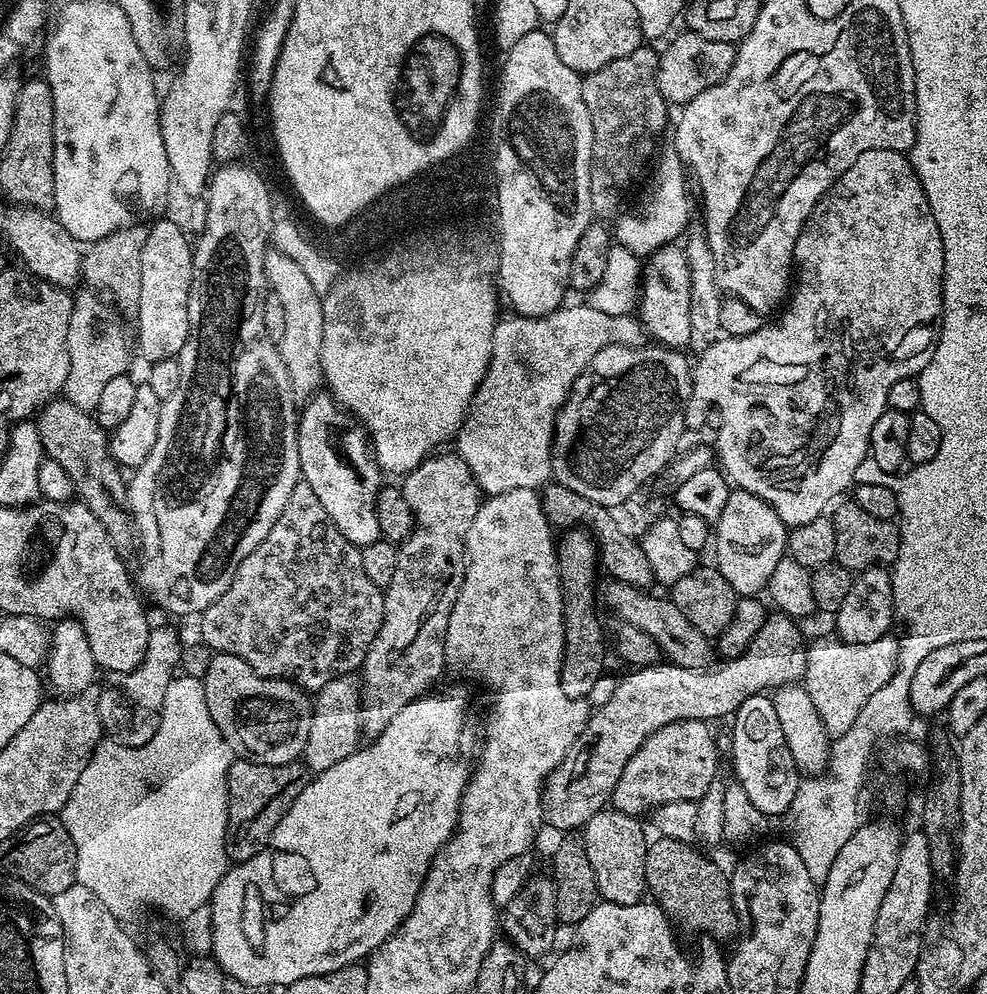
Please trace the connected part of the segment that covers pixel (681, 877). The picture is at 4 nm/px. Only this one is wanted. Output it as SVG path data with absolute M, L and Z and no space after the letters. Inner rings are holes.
M653 839L646 854L644 882L651 899L659 904L677 929L704 932L700 934L723 942L727 936L737 935L738 909L732 903L730 880L710 857L692 847L696 846L686 840Z

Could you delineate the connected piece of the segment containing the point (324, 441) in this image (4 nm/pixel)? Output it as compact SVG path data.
M317 394L305 404L308 405L305 408L303 405L296 425L303 483L314 490L326 514L330 514L330 522L338 526L338 534L342 534L346 542L359 549L370 546L370 542L382 539L376 513L382 469L370 451L370 437L364 431L364 425L351 412L344 411L331 395Z

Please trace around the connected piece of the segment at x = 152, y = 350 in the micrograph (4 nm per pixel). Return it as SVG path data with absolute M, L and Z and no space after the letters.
M165 218L154 221L152 229L149 227L144 233L144 245L140 247L142 294L138 294L138 306L134 319L136 319L136 340L140 343L140 352L145 356L145 361L165 360L171 356L179 357L182 346L186 346L186 338L192 325L188 317L188 299L192 281L192 250L190 236Z

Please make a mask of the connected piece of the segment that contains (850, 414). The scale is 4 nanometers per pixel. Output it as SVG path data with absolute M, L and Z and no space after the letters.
M866 150L866 154L858 154L858 162L854 162L854 166L850 166L850 170L846 170L846 174L842 174L842 178L838 178L836 185L814 206L812 217L804 223L803 230L798 234L798 242L794 246L792 259L794 261L794 287L786 300L788 309L773 324L772 321L765 322L761 328L754 330L754 334L746 334L745 336L721 335L719 338L713 339L709 343L712 345L697 360L694 360L694 367L692 368L693 393L697 397L700 395L703 399L702 401L718 406L722 410L722 424L714 432L714 438L716 438L714 456L718 461L719 467L736 488L746 490L750 494L762 498L770 506L774 506L778 518L782 518L782 522L787 524L789 529L806 526L806 522L814 522L814 518L825 515L826 509L824 507L828 503L831 505L837 499L835 496L839 492L846 491L848 487L849 491L853 487L854 481L857 479L857 477L855 478L856 471L863 466L864 460L866 464L866 461L869 459L868 443L870 442L870 430L874 426L874 422L878 422L878 418L882 418L882 414L889 409L890 386L894 386L894 382L902 382L902 378L919 377L920 371L926 366L926 362L930 362L930 358L936 349L936 339L940 337L940 318L944 315L944 251L942 250L942 234L938 234L938 222L934 222L932 211L930 210L930 202L926 202L926 194L922 190L922 182L918 182L918 174L912 169L911 159L905 153L895 152L894 150Z

